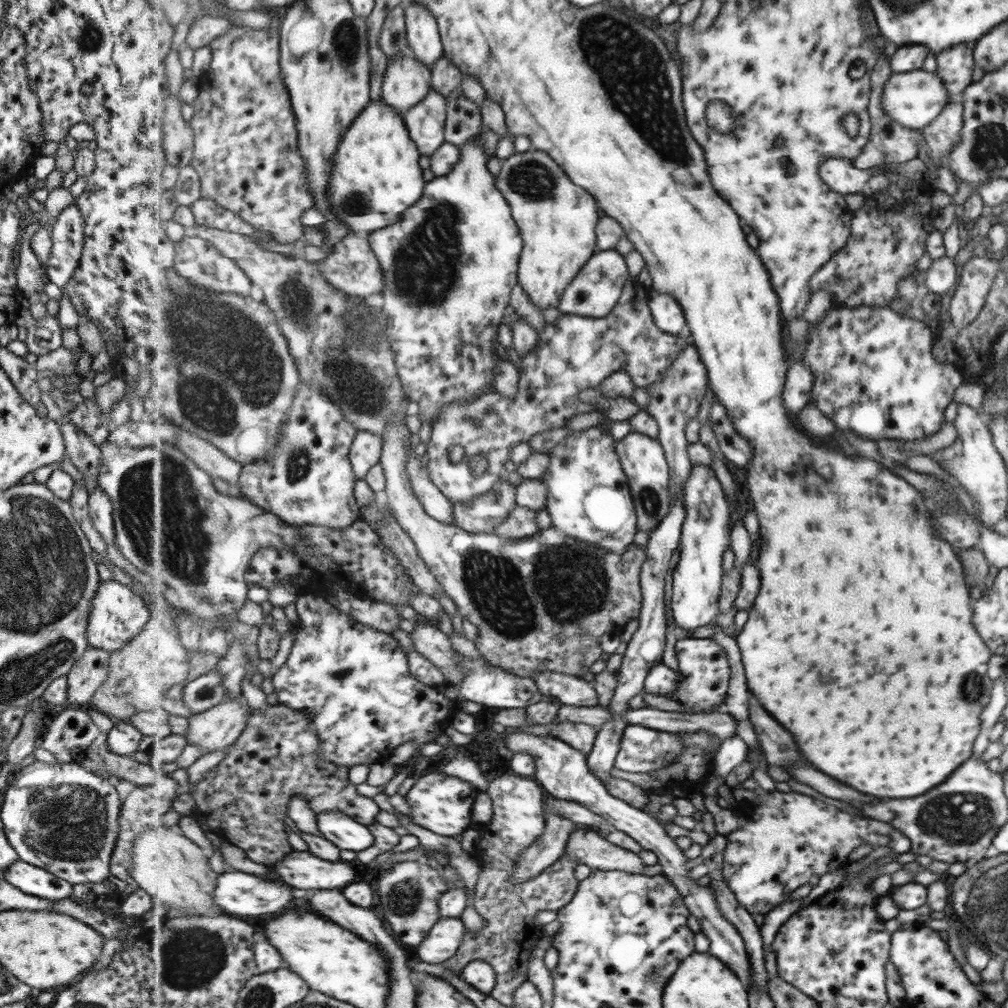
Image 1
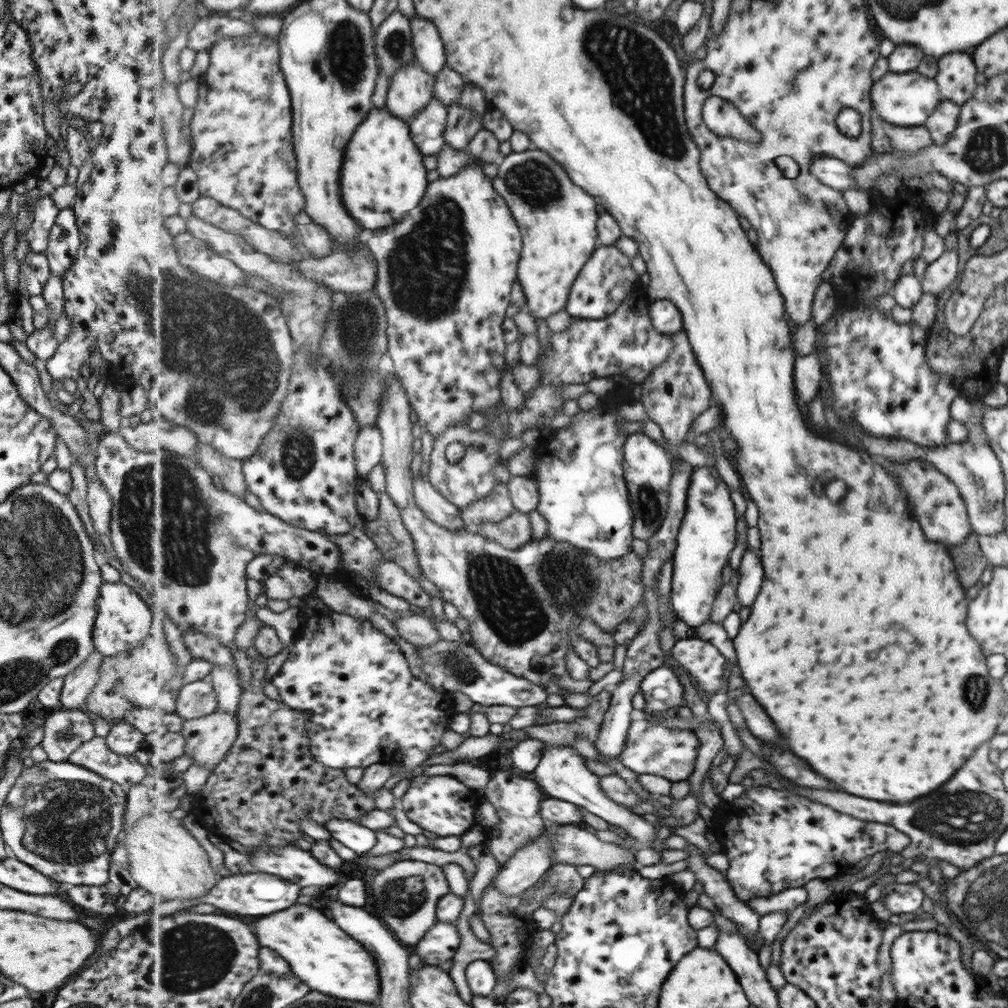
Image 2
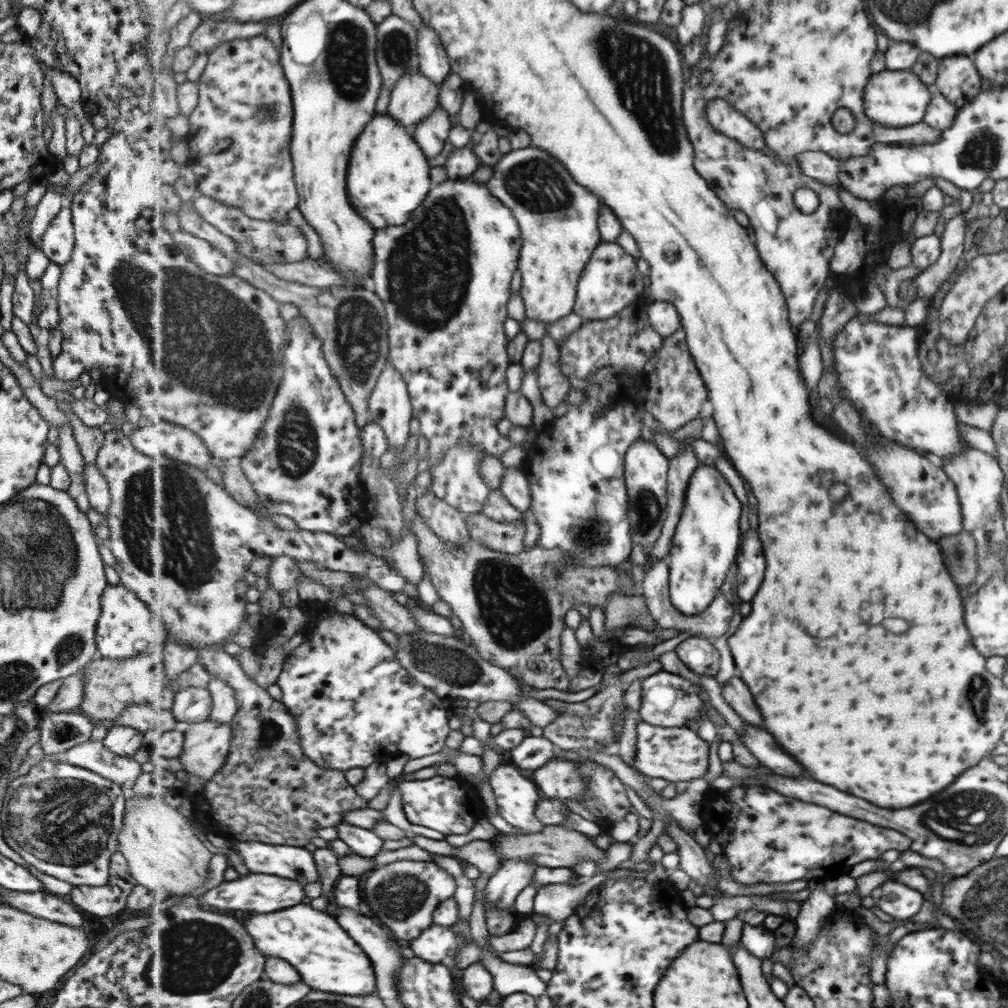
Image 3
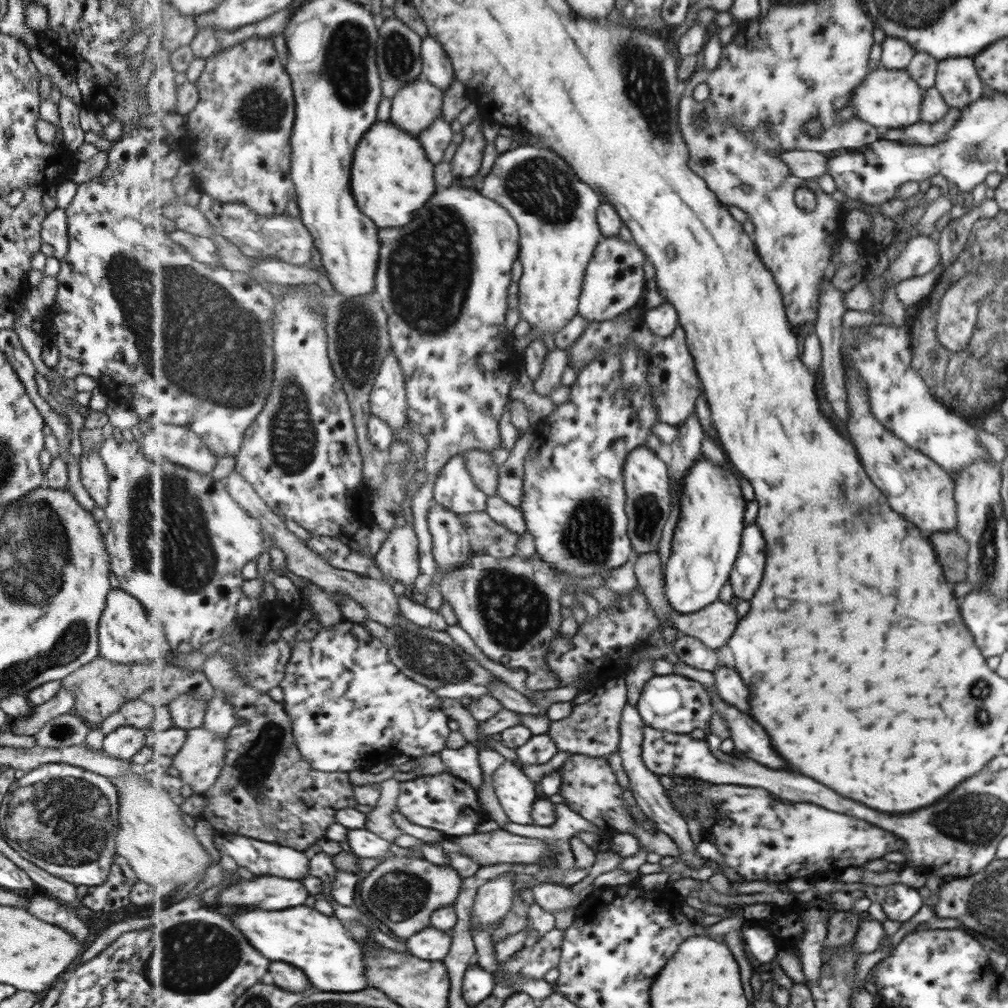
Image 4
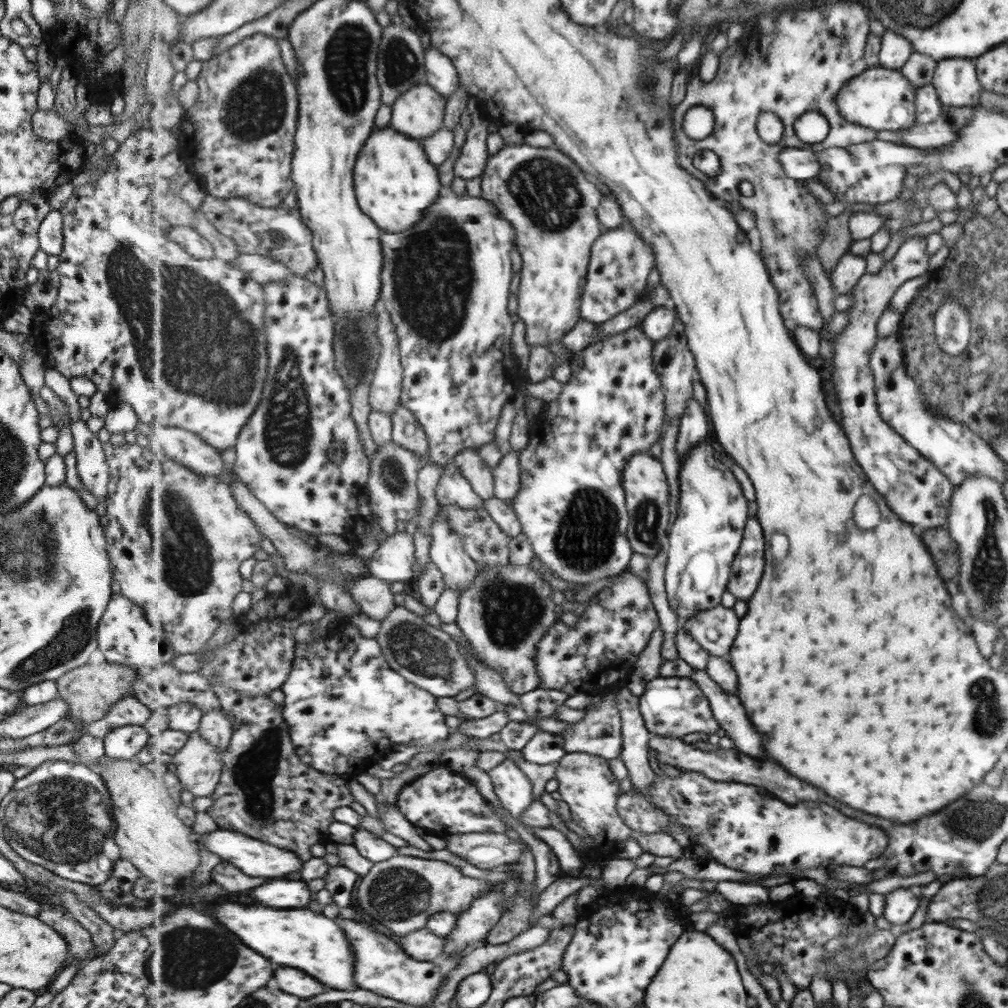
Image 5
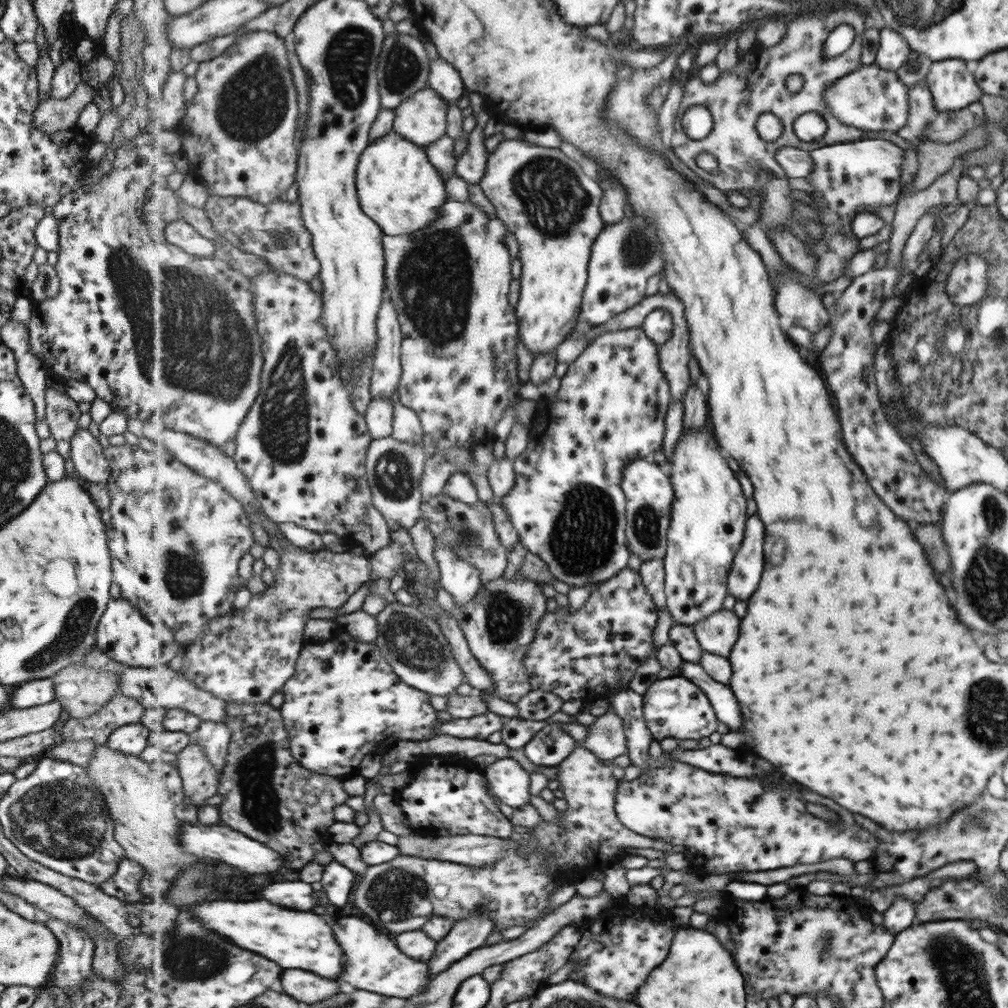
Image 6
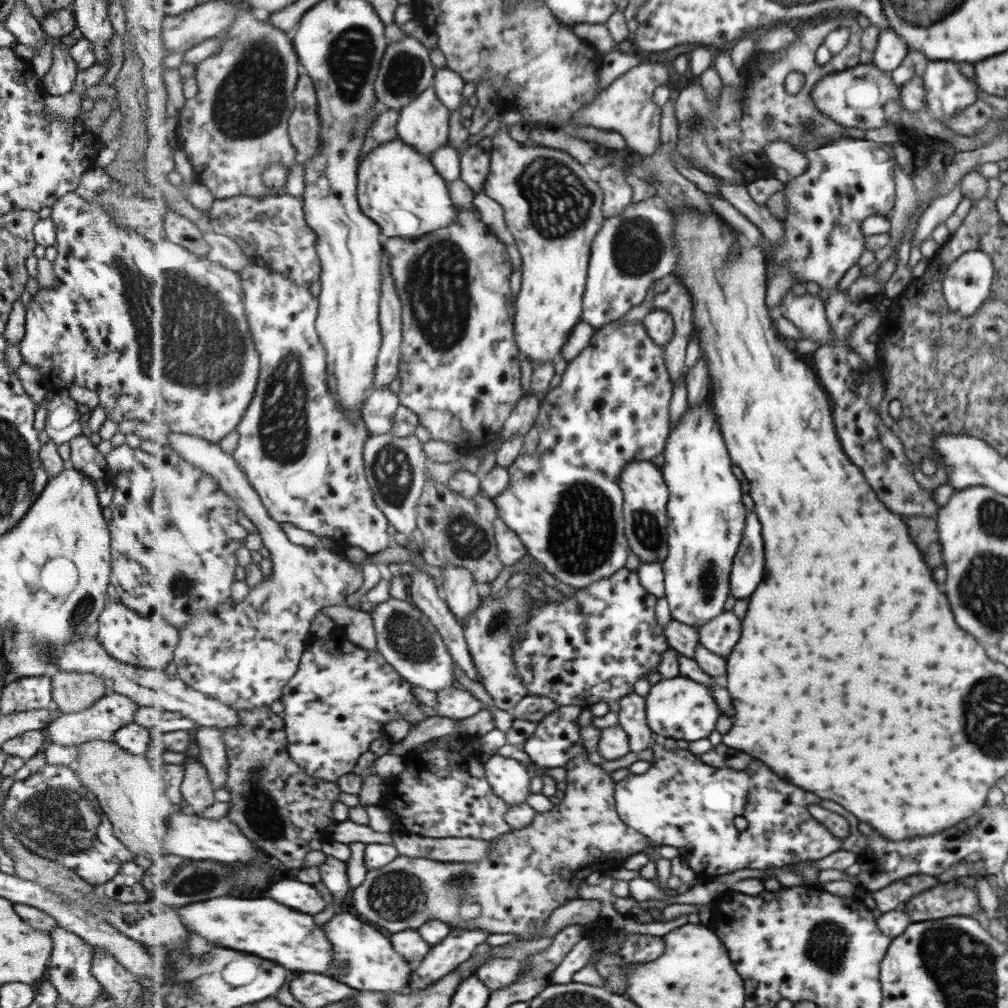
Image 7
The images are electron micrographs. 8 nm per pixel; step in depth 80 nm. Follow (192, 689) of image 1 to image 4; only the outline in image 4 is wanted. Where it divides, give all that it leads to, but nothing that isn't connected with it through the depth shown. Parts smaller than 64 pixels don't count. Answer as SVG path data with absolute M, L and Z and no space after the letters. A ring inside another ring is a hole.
M189 692L176 698L166 707L166 712L172 717L177 728L188 731L204 726L208 702L204 696Z

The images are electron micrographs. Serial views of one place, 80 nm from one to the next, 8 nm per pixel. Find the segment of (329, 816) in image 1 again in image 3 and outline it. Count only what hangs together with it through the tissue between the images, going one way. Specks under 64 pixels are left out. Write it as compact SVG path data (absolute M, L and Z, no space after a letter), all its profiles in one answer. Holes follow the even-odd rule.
M341 822L341 825L337 825L337 832L339 832L339 839L348 845L350 851L363 858L373 859L385 844L385 840L379 838L373 830L349 823Z

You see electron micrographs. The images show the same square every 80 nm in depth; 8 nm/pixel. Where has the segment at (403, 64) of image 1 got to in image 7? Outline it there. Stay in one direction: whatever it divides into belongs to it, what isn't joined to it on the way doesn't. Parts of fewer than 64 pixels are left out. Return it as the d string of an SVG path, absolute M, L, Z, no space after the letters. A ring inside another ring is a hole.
M434 87L428 88L400 111L398 136L431 158L450 142L451 117Z

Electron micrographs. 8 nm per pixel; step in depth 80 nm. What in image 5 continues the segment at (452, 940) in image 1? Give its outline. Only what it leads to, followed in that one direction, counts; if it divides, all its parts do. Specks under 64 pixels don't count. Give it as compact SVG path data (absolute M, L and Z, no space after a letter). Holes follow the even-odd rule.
M427 927L400 939L400 945L404 951L420 962L431 962L437 956L441 956L446 942L446 936L437 936Z

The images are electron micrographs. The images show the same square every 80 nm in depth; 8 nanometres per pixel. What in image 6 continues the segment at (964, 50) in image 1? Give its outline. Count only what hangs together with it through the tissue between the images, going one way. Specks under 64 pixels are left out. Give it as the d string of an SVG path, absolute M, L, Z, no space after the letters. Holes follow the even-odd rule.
M958 58L930 64L924 83L931 93L934 110L964 109L982 95L965 65L966 61Z

